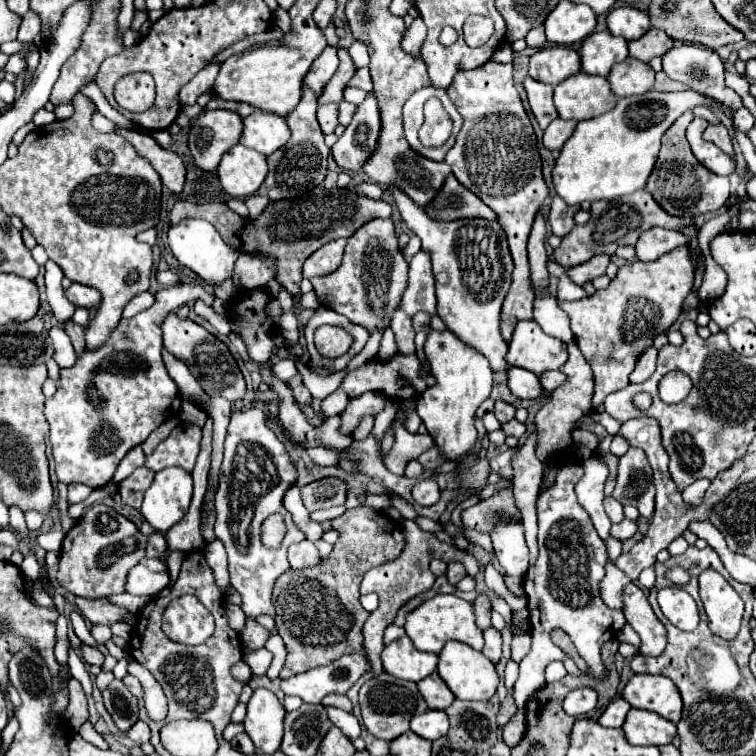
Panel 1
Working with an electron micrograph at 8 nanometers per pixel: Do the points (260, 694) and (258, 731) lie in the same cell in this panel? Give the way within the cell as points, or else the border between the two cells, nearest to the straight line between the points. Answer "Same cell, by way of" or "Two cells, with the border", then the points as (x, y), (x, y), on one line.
Same cell, by way of (254, 713)

